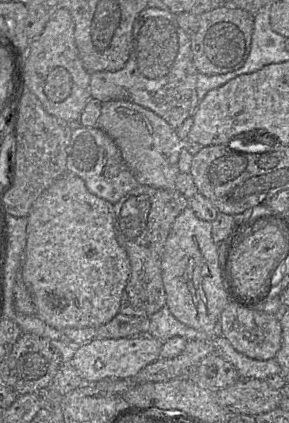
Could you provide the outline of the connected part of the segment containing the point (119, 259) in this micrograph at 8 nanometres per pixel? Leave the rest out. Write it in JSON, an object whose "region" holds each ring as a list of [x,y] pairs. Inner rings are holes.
{"region":[[[70,172],[59,177],[31,206],[21,278],[35,306],[35,315],[57,330],[98,328],[118,313],[122,292],[130,276],[130,262],[118,244],[114,229],[113,204],[87,189],[84,181]]]}

